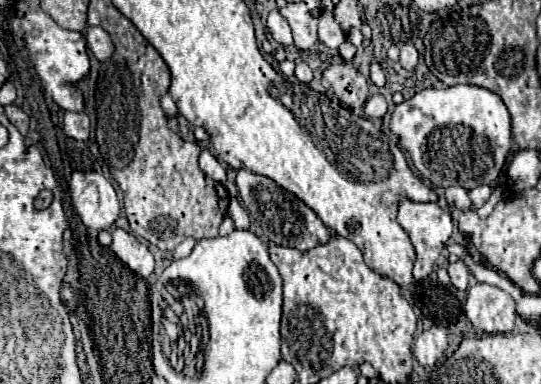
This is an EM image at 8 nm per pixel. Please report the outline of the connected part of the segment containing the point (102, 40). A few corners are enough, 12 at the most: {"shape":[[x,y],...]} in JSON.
{"shape":[[88,26],[88,48],[100,62],[114,52],[110,36],[100,26]]}

